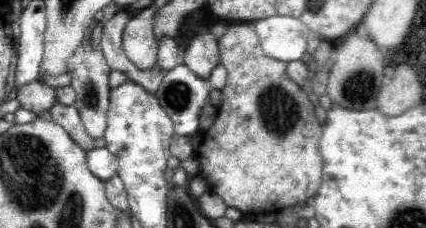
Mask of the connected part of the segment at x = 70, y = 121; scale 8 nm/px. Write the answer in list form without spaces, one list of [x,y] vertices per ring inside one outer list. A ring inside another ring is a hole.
[[[57,103],[46,115],[51,121],[61,125],[78,146],[86,151],[95,149],[98,143],[85,130],[75,105],[65,106]]]

